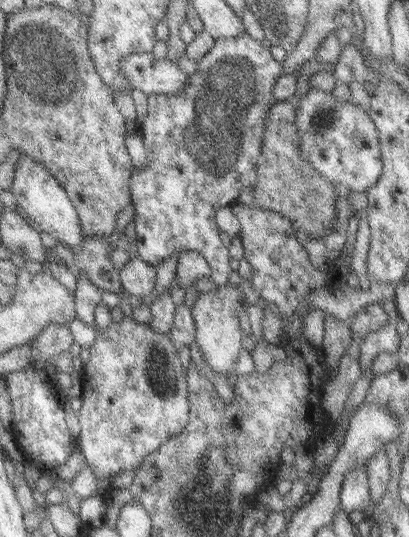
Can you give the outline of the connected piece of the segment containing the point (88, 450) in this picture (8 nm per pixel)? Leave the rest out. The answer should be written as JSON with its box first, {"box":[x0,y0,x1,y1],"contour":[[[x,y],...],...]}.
{"box":[76,317,190,480],"contour":[[[125,317],[120,321],[113,321],[113,323],[106,328],[96,327],[96,332],[96,340],[94,341],[94,344],[89,347],[90,359],[83,365],[81,373],[82,383],[80,397],[82,398],[82,407],[76,414],[79,418],[81,431],[76,439],[76,443],[79,445],[82,455],[84,455],[84,459],[90,470],[92,470],[94,477],[96,479],[102,478],[102,480],[104,480],[119,474],[121,471],[135,471],[148,454],[152,454],[152,452],[158,450],[164,442],[170,440],[172,436],[179,434],[189,421],[190,401],[187,391],[187,372],[184,370],[184,367],[182,367],[182,363],[180,363],[180,358],[178,357],[178,350],[174,348],[168,334],[154,332],[148,324],[140,324],[133,318],[126,319]]]}

